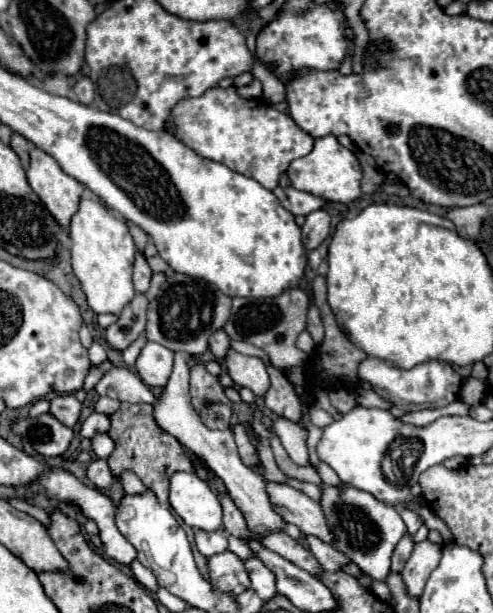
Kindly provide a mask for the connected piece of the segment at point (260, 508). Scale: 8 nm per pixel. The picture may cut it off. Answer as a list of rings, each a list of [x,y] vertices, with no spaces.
[[[175,352],[175,366],[173,366],[173,374],[169,378],[169,384],[163,388],[163,394],[159,396],[159,404],[153,406],[153,416],[155,422],[171,436],[175,436],[183,446],[187,446],[191,452],[195,452],[199,458],[203,458],[207,462],[207,466],[219,476],[223,478],[235,506],[243,512],[251,532],[255,534],[265,534],[267,530],[283,530],[285,520],[271,508],[269,496],[265,494],[265,482],[263,476],[253,472],[251,468],[247,468],[237,452],[237,444],[233,440],[233,432],[231,430],[211,430],[207,426],[203,426],[203,422],[199,420],[199,414],[195,414],[191,400],[189,400],[189,354],[183,352]]]

